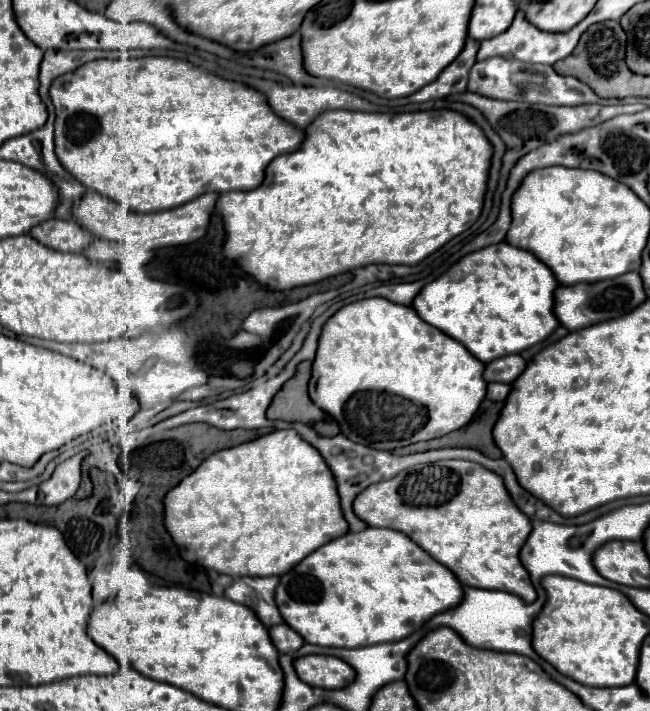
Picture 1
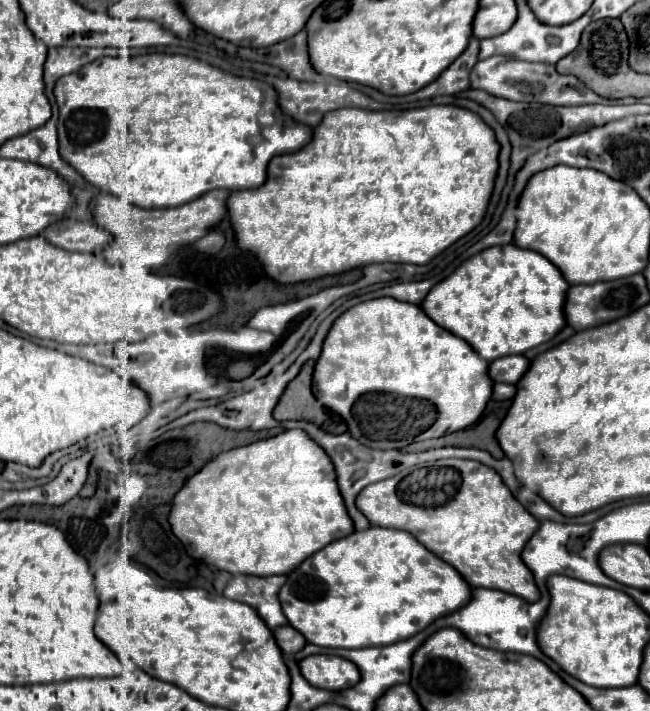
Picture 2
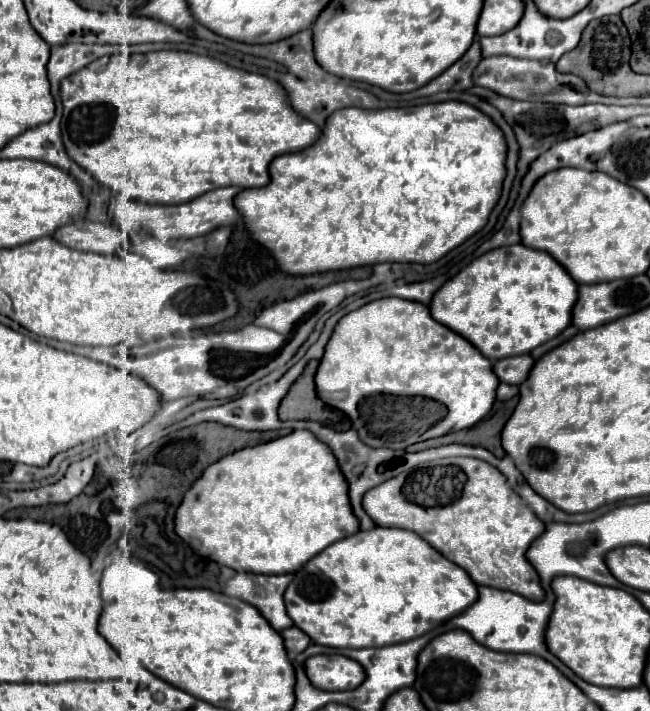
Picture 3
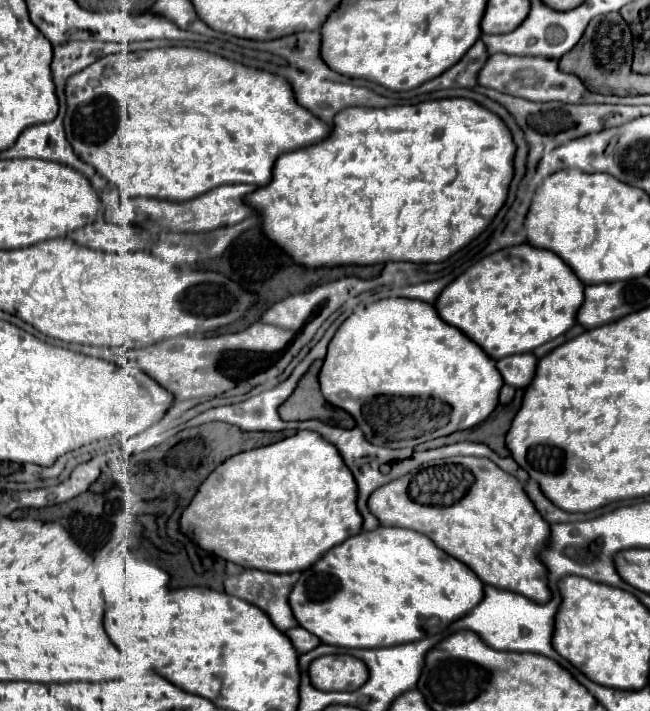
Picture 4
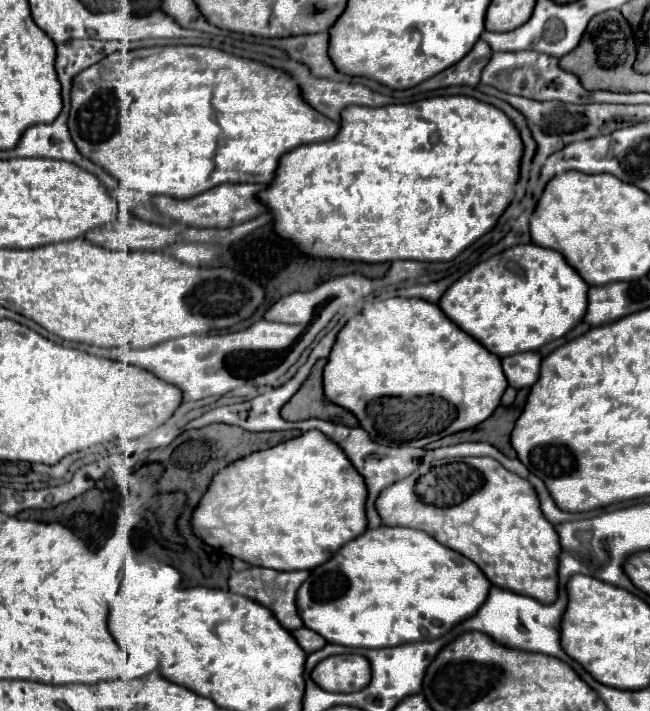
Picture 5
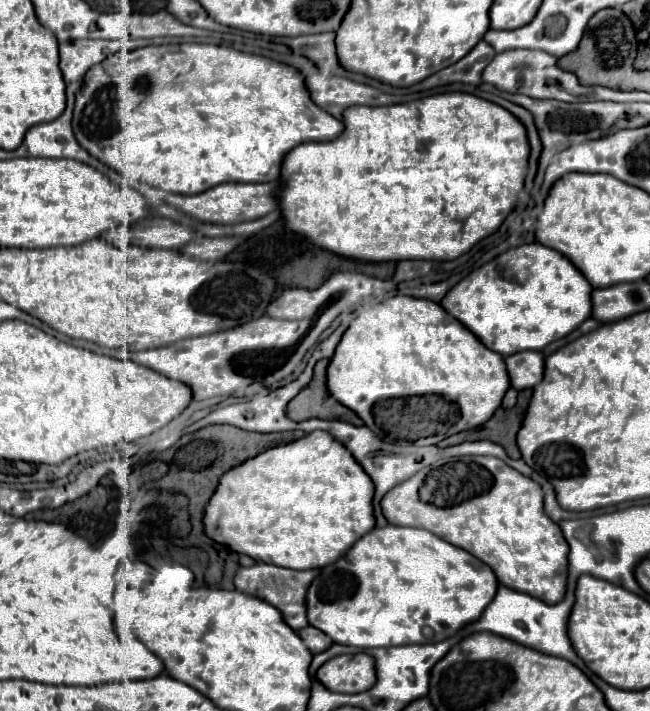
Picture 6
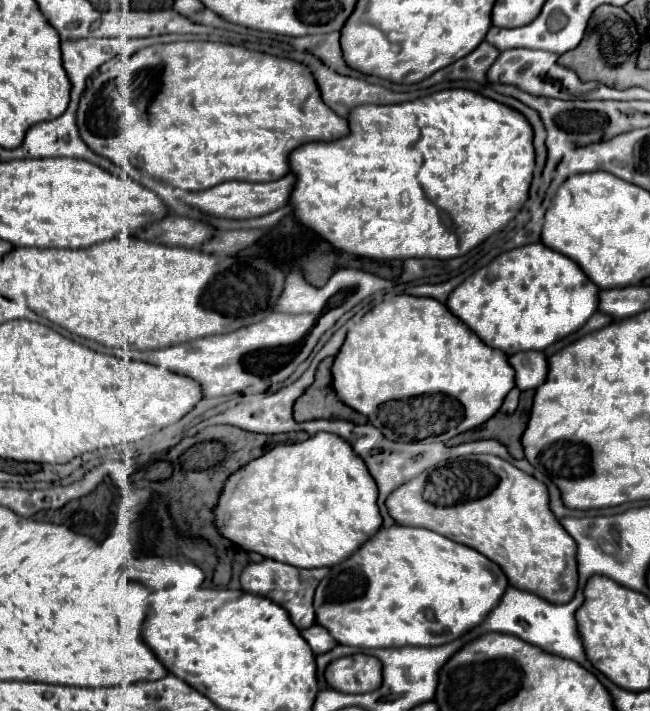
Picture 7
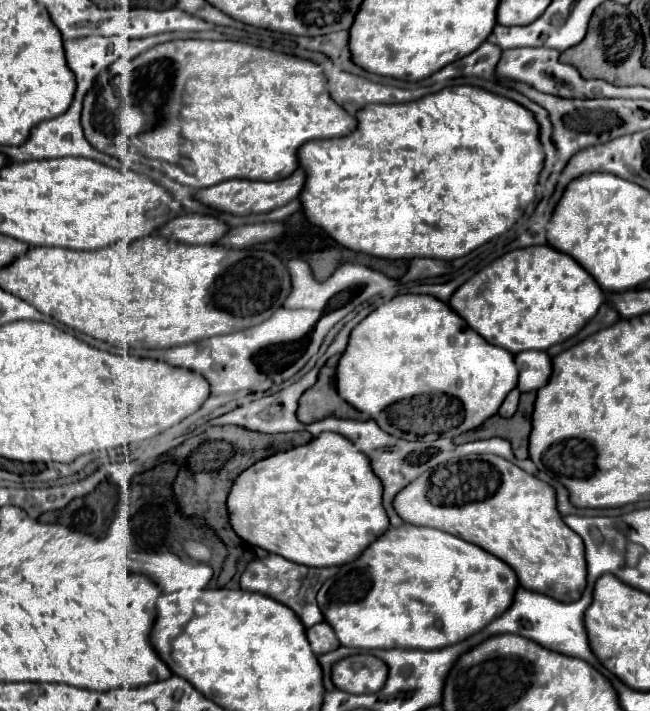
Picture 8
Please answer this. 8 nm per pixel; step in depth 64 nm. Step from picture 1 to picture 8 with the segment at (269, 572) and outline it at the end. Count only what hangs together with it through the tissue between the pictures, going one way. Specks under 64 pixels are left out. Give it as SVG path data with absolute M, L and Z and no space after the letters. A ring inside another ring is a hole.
M322 432L304 446L278 452L246 468L230 488L228 522L246 544L316 568L340 566L354 560L370 540L376 540L388 528L388 516L382 508L382 484L374 476L368 458L350 440L334 432Z

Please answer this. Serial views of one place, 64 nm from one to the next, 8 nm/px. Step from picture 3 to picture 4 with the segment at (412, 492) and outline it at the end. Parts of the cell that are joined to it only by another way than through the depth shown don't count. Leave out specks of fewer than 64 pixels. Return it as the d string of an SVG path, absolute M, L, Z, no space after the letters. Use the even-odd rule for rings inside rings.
M472 456L432 460L430 464L408 472L390 484L384 484L384 488L376 488L370 494L368 508L382 526L402 526L426 534L446 554L462 560L462 564L472 568L484 584L518 592L540 604L550 600L546 566L538 560L538 554L550 536L550 526L542 520L518 480L498 468L492 460Z

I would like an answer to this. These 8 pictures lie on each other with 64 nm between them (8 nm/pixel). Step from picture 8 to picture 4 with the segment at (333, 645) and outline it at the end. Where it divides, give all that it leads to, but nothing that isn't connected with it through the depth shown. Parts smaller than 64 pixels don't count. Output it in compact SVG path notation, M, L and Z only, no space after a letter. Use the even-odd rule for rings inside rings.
M300 626L298 628L290 628L290 632L286 632L286 636L290 638L290 642L296 648L296 652L300 650L300 654L304 654L304 652L308 652L308 650L312 650L312 648L316 648L320 644L320 640L316 636L312 636L310 632L306 632Z

